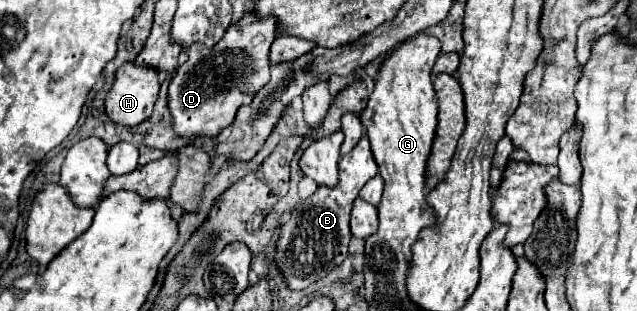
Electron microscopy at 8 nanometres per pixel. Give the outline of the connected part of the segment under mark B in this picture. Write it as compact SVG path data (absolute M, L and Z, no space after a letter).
M362 136L362 140L356 144L356 148L350 154L342 156L338 166L340 166L338 184L332 188L318 186L318 190L310 198L294 206L294 210L286 216L286 220L280 226L274 262L288 290L308 288L310 284L328 276L348 256L348 242L352 236L348 222L350 222L352 202L358 198L358 192L362 190L364 182L378 174L378 166L366 136Z

